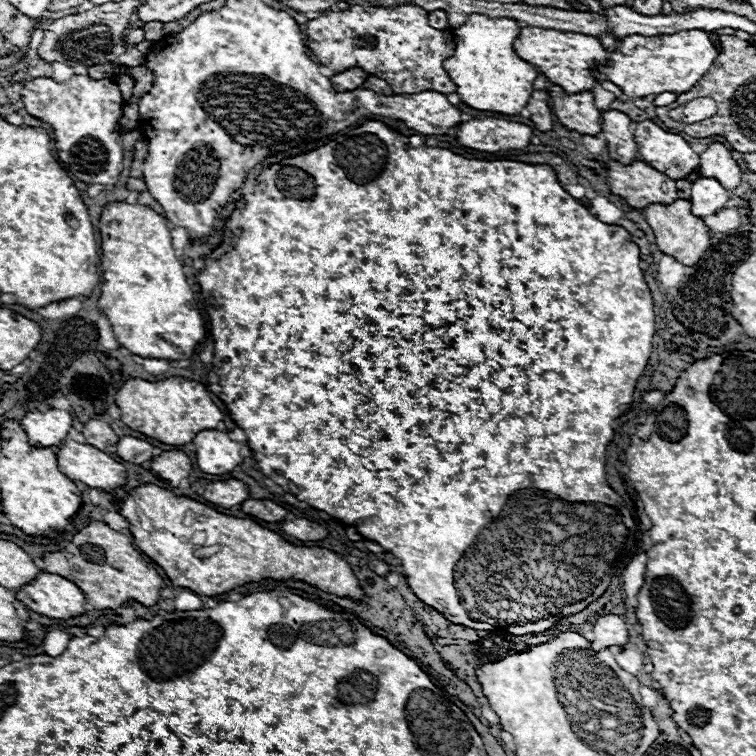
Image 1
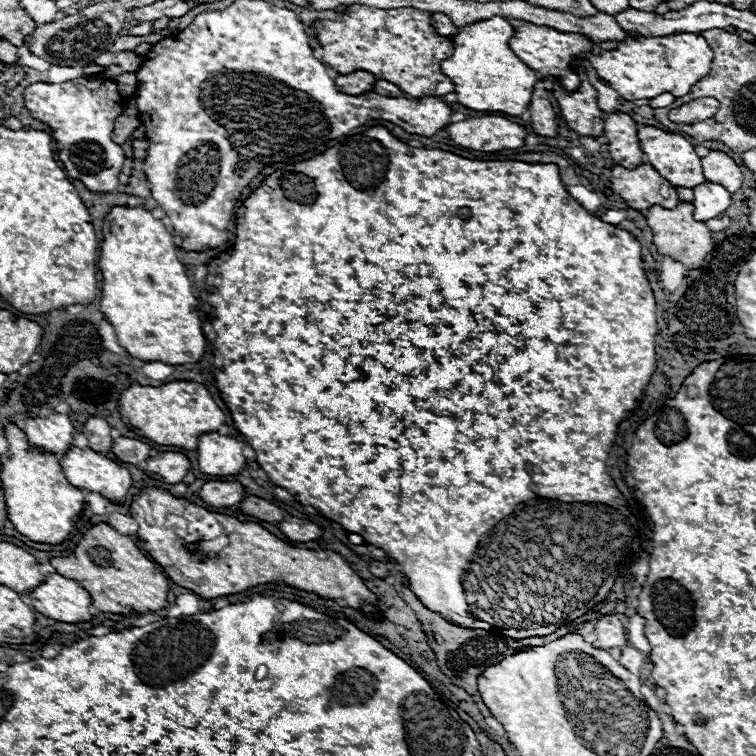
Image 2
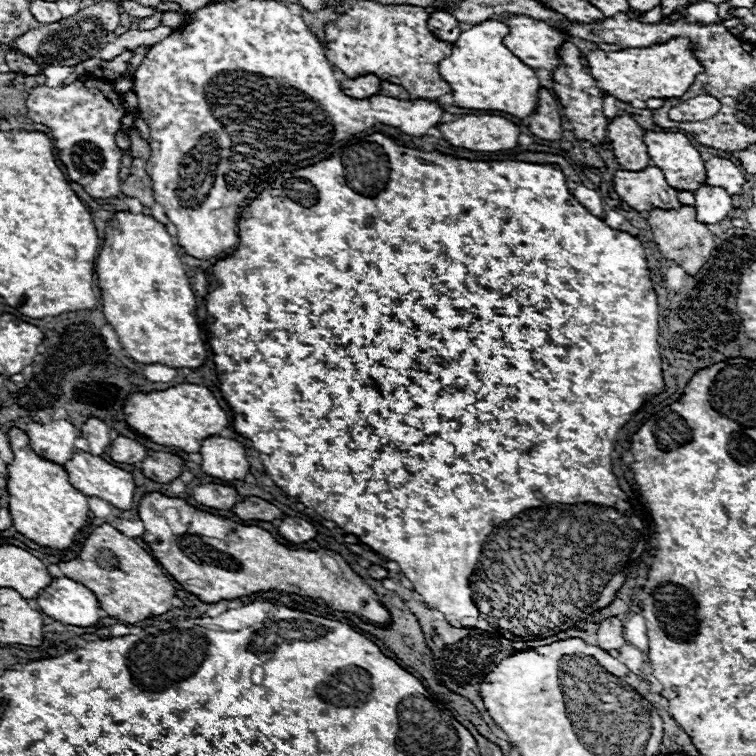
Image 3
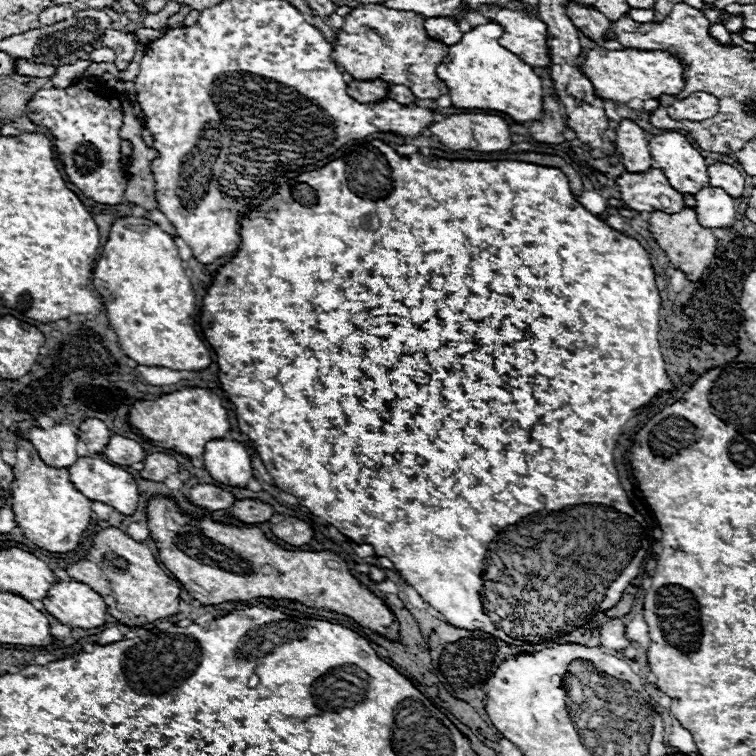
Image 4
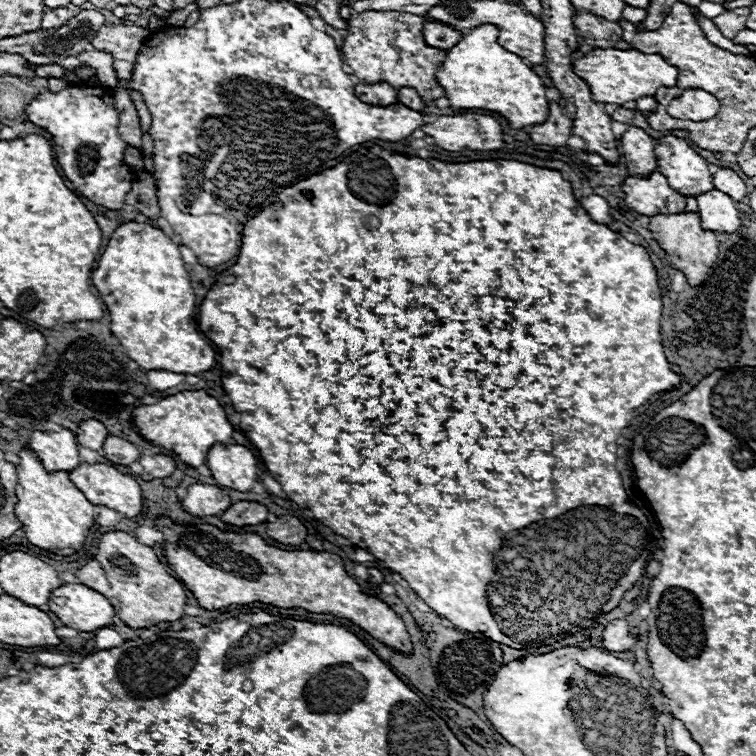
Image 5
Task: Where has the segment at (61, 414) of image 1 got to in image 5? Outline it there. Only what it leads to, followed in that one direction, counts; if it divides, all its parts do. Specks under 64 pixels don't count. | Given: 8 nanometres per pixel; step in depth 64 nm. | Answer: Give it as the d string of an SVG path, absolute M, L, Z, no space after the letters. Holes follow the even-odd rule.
M62 428L60 432L34 432L30 448L36 452L46 472L70 472L80 464L78 442L68 428Z

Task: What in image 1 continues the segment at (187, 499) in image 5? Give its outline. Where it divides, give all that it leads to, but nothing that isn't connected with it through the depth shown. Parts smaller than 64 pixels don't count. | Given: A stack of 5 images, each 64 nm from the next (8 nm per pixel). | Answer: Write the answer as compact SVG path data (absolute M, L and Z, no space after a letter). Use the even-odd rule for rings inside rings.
M226 480L226 482L212 482L206 486L202 494L208 502L222 506L222 508L232 508L236 504L242 504L248 500L248 486L240 480Z

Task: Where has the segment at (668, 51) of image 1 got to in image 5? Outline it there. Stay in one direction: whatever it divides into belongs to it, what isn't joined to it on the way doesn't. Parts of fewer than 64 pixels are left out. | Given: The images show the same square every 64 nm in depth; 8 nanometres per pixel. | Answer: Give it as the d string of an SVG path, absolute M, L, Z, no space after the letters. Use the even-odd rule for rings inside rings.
M590 50L588 56L572 60L576 76L580 76L592 92L592 100L602 104L618 104L628 100L638 100L640 96L654 96L660 86L676 86L678 68L670 66L658 54L642 54L638 50Z

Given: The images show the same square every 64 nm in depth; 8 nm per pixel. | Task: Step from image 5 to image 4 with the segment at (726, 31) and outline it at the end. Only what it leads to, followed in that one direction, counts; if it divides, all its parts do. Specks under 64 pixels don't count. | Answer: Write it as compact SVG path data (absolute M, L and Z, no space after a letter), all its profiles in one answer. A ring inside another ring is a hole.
M728 14L726 18L720 18L720 22L722 22L722 26L726 26L726 30L730 34L734 34L744 28L744 14Z

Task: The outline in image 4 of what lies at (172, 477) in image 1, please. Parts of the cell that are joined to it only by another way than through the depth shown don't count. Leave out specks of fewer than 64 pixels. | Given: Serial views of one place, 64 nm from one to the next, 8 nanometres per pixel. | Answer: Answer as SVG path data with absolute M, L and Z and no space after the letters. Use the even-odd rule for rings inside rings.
M156 452L156 454L150 454L142 460L142 470L140 470L140 476L146 478L146 480L156 480L156 482L162 482L166 480L170 474L176 474L180 470L178 462L168 456L168 454L162 454L162 452Z

